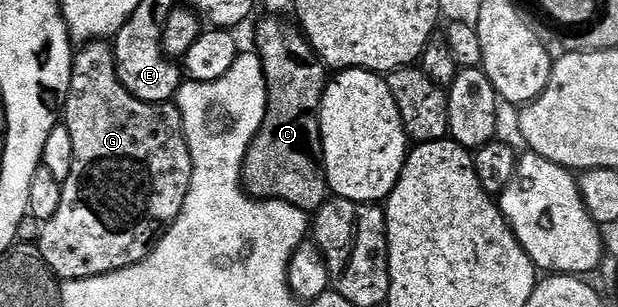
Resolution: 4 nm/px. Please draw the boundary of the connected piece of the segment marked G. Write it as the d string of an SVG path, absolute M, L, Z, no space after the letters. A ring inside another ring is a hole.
M93 40L85 43L84 48L72 57L72 77L70 78L70 90L64 100L62 109L62 124L70 130L70 142L74 142L74 162L70 166L70 174L62 182L62 202L58 202L58 210L54 210L54 218L43 221L40 232L40 244L38 251L44 259L44 265L52 272L53 276L61 281L81 280L82 278L94 278L102 274L117 272L123 268L129 268L148 257L153 244L158 237L178 218L182 206L186 202L186 194L190 190L192 181L192 159L188 143L184 137L184 120L180 116L180 109L175 103L151 104L142 102L122 86L122 82L116 73L116 53L111 43L104 40Z

